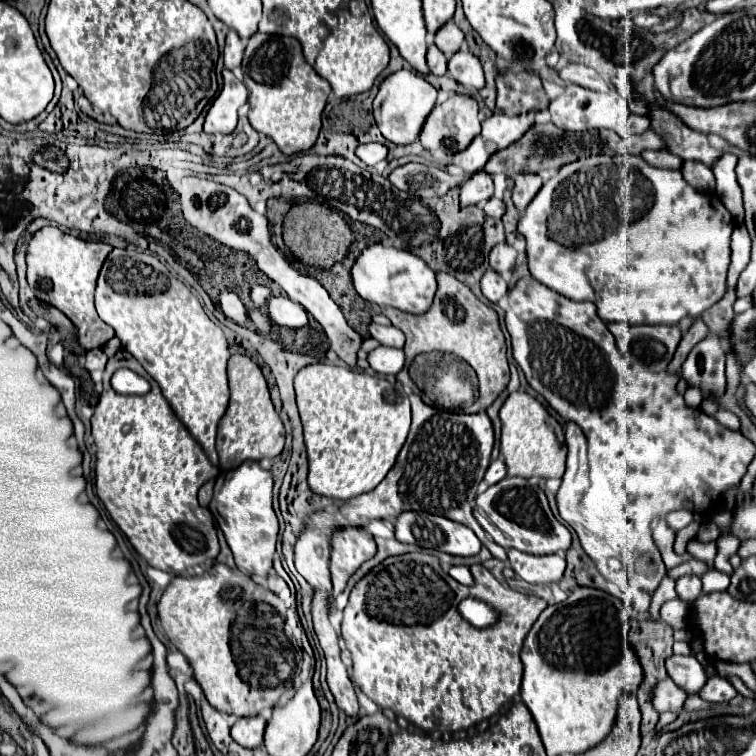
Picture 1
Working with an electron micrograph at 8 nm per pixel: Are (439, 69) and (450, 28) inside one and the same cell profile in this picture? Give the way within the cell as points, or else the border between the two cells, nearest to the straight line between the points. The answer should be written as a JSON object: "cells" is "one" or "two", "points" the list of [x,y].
{"cells":"two","points":[[432,38],[433,42],[435,43],[435,46],[438,46],[439,50],[442,50],[444,52],[444,55],[447,58],[449,58]]}

